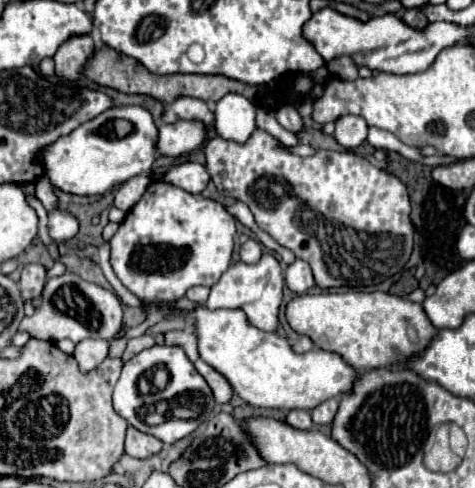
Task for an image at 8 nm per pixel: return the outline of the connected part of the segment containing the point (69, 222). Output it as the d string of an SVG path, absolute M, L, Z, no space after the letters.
M65 211L49 213L49 235L57 243L73 239L77 231L79 231L79 221L71 213L65 213Z

